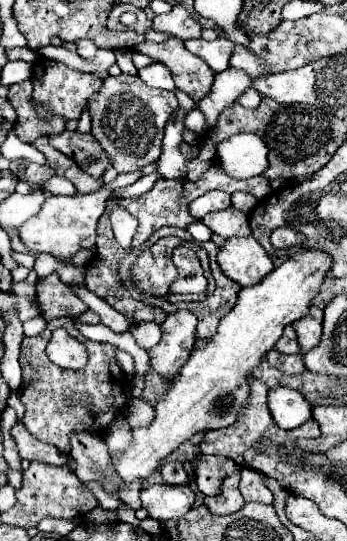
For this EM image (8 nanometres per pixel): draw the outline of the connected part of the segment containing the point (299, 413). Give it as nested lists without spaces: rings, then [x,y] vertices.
[[[292,388],[270,390],[268,408],[274,422],[284,430],[292,430],[312,418],[310,416],[312,406],[304,400],[304,396],[298,390],[292,390]]]

